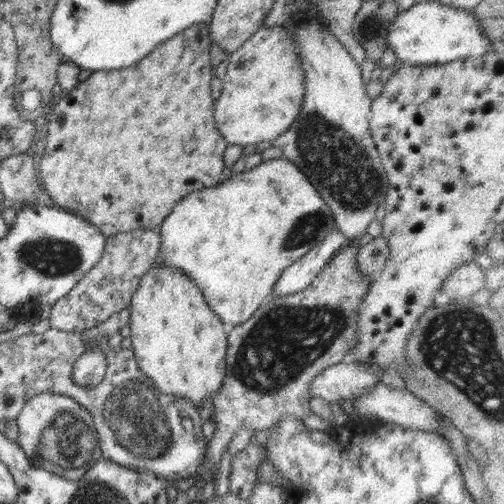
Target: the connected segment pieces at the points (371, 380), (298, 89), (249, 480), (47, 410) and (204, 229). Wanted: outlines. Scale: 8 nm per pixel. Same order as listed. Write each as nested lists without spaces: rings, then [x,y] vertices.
[[[345,360],[338,364],[326,367],[308,385],[311,397],[320,397],[328,402],[341,402],[345,400],[350,404],[372,389],[380,378],[382,372],[376,366],[364,366],[352,360]]]
[[[263,25],[256,30],[244,45],[229,54],[230,64],[222,78],[222,91],[215,100],[214,121],[219,133],[228,145],[257,145],[262,141],[273,141],[295,122],[304,102],[304,74],[300,69],[299,57],[295,50],[294,38],[288,30],[274,30]]]
[[[251,441],[242,452],[236,452],[231,457],[230,464],[230,493],[248,500],[250,491],[254,491],[258,481],[258,465],[260,459],[268,459],[268,452],[264,447],[264,442],[256,443]]]
[[[50,392],[36,394],[36,396],[32,396],[32,398],[26,402],[24,408],[16,418],[19,430],[18,443],[20,444],[20,448],[24,450],[25,455],[30,459],[32,466],[49,470],[52,474],[56,474],[56,476],[60,476],[60,478],[65,478],[66,480],[78,481],[84,477],[84,474],[91,468],[92,464],[102,457],[102,447],[100,446],[100,441],[98,441],[96,450],[92,452],[92,460],[86,462],[86,464],[80,468],[68,469],[64,468],[64,466],[60,466],[60,464],[54,464],[54,462],[52,462],[52,452],[48,452],[48,448],[46,448],[46,450],[40,448],[40,438],[42,438],[44,428],[56,418],[56,414],[58,414],[60,410],[64,410],[66,414],[72,414],[72,416],[80,418],[80,424],[92,424],[93,418],[91,414],[79,402],[76,402],[75,399],[70,398],[67,394]]]
[[[284,158],[263,160],[245,171],[232,171],[216,186],[194,191],[178,201],[162,221],[160,253],[155,264],[180,270],[200,289],[227,328],[245,324],[271,298],[282,271],[318,246],[335,227],[330,207],[306,176]]]

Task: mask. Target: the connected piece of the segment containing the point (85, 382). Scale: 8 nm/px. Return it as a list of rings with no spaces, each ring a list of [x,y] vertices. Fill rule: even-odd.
[[[84,350],[74,362],[73,373],[70,379],[84,388],[96,386],[102,382],[106,374],[107,360],[105,354],[99,350]]]

